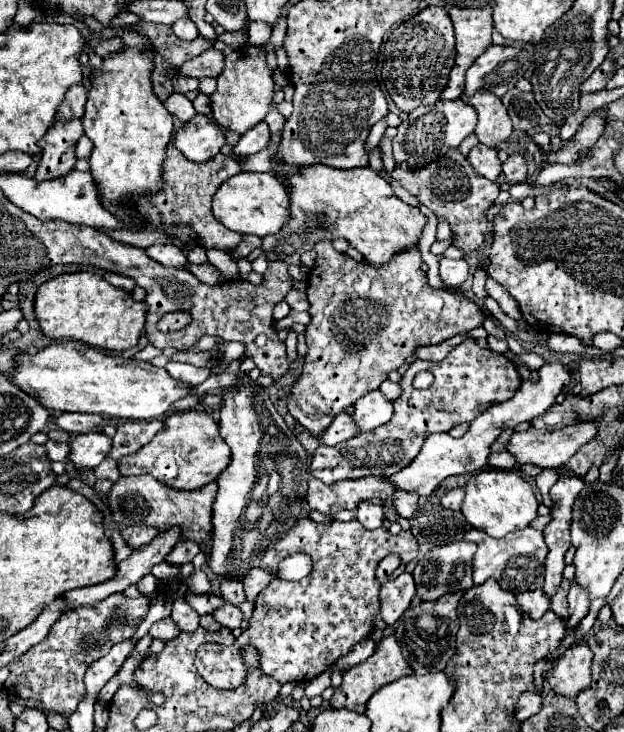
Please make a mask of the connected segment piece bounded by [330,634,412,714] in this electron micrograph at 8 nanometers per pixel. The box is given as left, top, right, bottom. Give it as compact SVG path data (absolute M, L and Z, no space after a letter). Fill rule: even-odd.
M394 634L384 636L384 638L378 642L376 652L374 652L368 660L364 660L362 664L352 666L352 668L346 670L342 684L334 690L334 696L332 696L332 700L330 700L330 706L332 706L332 708L348 708L348 710L354 710L354 712L362 714L362 712L366 710L366 702L370 700L370 696L372 696L376 690L380 690L380 688L386 686L388 682L394 682L394 680L398 680L398 678L402 678L402 676L408 676L408 674L412 674L412 668L410 668L408 662L404 660L402 648L398 646L396 636L394 636Z

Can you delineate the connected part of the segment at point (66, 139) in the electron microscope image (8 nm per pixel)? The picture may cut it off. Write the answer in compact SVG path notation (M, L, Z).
M80 118L54 120L44 138L40 140L40 164L36 170L36 180L52 180L68 174L76 162L76 142L84 134Z

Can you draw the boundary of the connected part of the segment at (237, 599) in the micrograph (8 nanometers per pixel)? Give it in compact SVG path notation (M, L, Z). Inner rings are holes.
M222 580L222 584L220 584L220 594L222 594L224 602L228 602L228 604L232 604L232 606L240 606L240 604L246 600L242 582Z

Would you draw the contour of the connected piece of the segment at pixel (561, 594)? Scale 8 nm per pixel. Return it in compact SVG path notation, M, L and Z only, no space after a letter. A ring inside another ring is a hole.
M562 580L560 584L560 590L550 598L550 610L562 620L562 622L568 622L568 602L566 602L566 594L568 594L568 586L570 586L570 580Z

